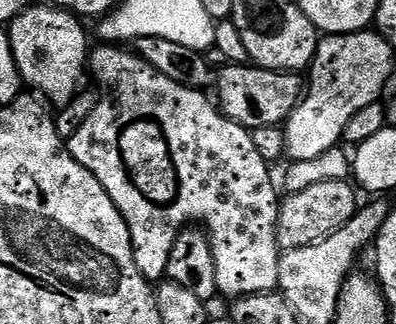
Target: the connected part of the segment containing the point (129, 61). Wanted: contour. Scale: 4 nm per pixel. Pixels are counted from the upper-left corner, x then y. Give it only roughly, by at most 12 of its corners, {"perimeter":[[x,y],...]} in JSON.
{"perimeter":[[126,47],[89,56],[73,158],[167,275],[194,222],[217,286],[276,291],[279,204],[250,131]]}

